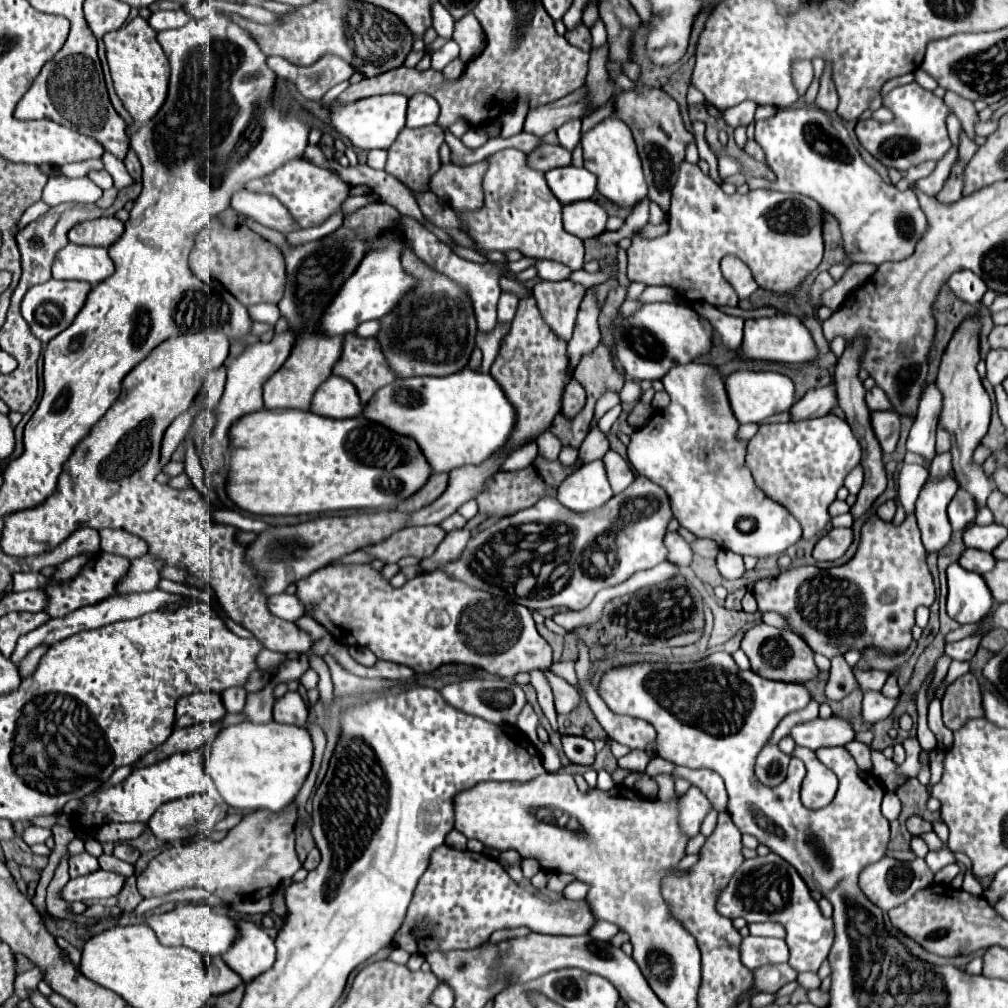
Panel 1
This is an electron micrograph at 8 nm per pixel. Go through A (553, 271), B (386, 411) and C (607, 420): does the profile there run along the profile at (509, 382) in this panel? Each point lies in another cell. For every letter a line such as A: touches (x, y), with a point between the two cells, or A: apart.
A: apart
B: touches (512, 404)
C: apart

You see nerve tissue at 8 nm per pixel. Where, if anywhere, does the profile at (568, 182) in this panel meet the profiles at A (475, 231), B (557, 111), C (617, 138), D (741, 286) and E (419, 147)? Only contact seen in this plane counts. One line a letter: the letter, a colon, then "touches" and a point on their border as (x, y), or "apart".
A: touches (551, 190)
B: apart
C: touches (593, 173)
D: apart
E: apart

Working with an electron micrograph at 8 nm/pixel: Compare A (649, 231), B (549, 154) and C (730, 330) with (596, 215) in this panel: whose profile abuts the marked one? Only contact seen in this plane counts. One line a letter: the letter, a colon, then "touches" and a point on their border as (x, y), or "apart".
A: apart
B: apart
C: apart

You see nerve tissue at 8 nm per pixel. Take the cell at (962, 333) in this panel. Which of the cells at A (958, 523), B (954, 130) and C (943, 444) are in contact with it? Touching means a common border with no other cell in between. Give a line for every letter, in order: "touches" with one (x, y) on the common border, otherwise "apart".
A: touches (971, 496)
B: apart
C: touches (947, 433)

